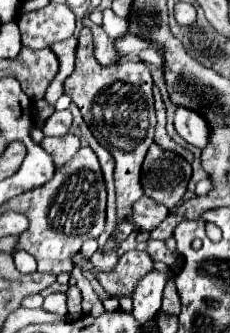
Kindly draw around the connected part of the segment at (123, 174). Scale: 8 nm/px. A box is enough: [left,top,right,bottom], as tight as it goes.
[64,43,156,225]

